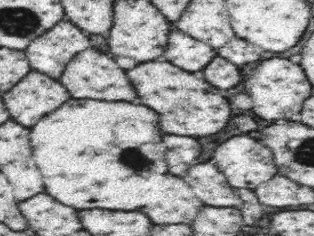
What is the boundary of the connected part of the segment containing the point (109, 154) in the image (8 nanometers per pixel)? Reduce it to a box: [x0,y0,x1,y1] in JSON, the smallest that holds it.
[30,99,166,211]

